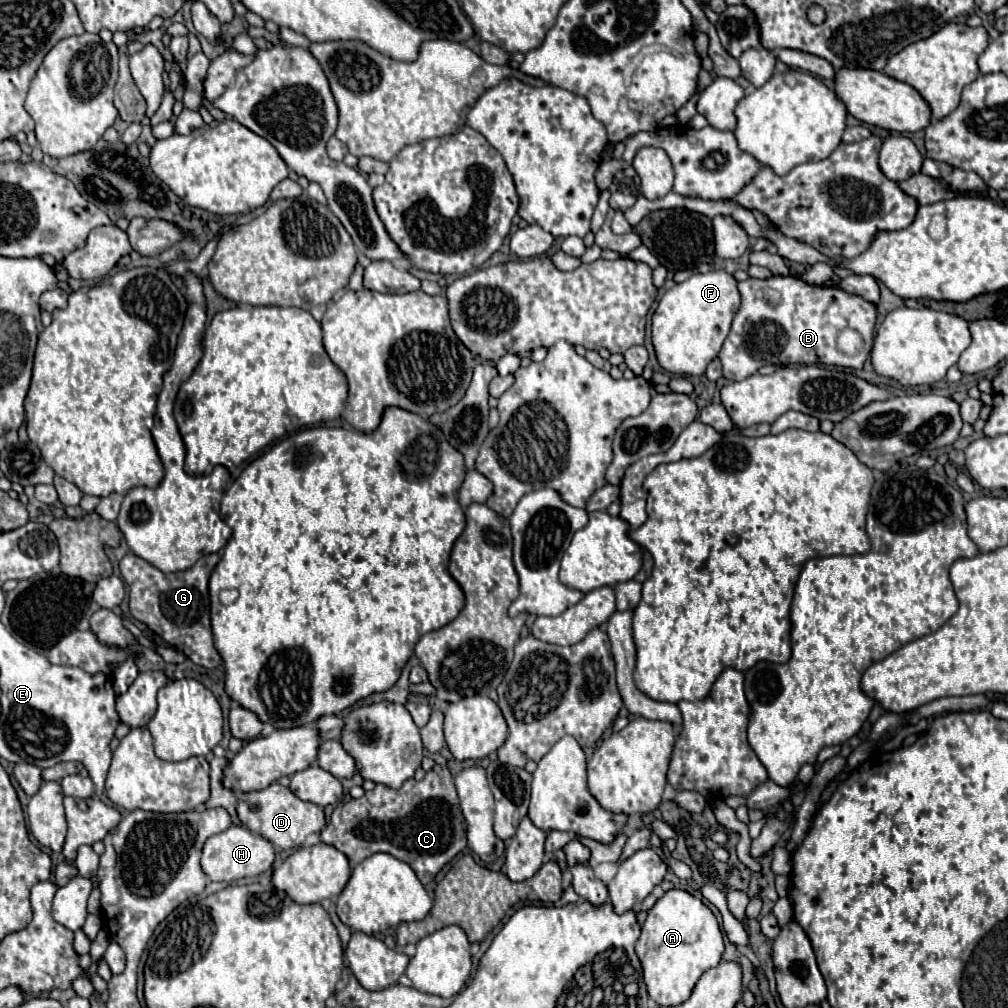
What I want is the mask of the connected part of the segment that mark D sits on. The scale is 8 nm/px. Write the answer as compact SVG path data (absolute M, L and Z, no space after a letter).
M272 783L266 789L240 793L238 797L238 819L240 823L250 829L252 833L268 839L272 845L280 849L296 849L300 847L308 835L320 833L326 825L324 809L316 803L308 803L298 799L288 787L282 787L280 783Z

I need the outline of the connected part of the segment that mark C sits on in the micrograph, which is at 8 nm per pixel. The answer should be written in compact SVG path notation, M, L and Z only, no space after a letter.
M434 765L422 781L408 779L398 791L376 785L364 797L338 805L320 839L342 851L352 867L374 853L388 853L408 863L420 883L426 885L466 847L466 821L460 811L454 777L444 765Z

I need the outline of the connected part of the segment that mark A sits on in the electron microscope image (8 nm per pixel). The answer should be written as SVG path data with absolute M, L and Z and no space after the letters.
M682 889L666 891L642 925L642 935L636 943L636 955L642 963L644 981L650 999L662 1007L676 1007L688 999L698 977L708 969L716 967L722 959L724 941L712 911L694 895Z

